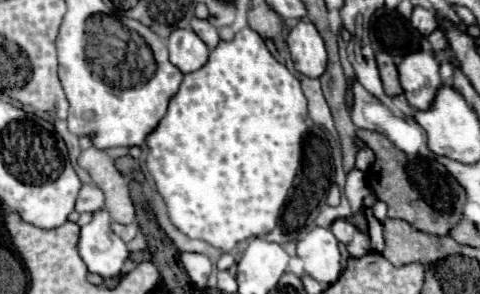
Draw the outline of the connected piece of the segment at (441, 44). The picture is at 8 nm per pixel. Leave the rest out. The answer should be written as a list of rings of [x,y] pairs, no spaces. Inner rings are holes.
[[[437,28],[427,40],[429,40],[431,48],[433,48],[433,54],[441,54],[447,48],[447,38],[445,38],[445,34],[443,34],[441,28]]]

